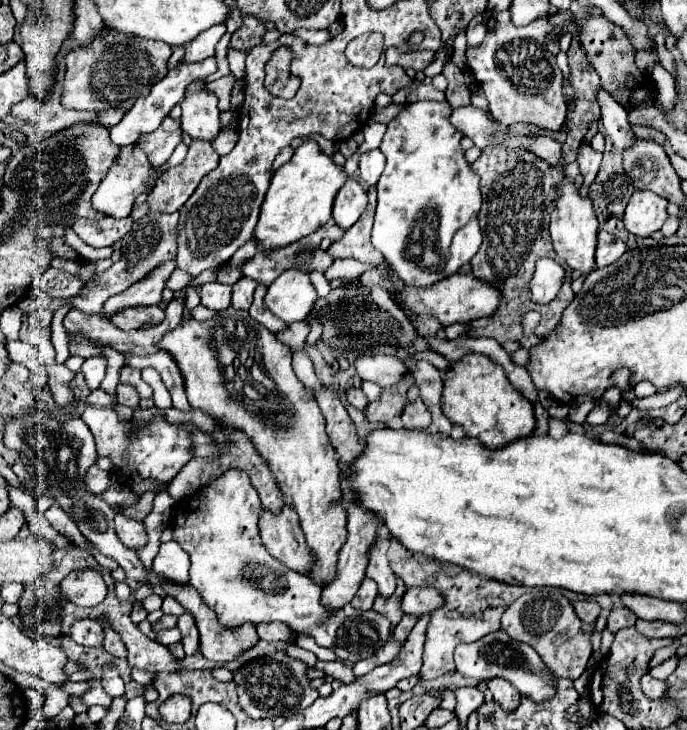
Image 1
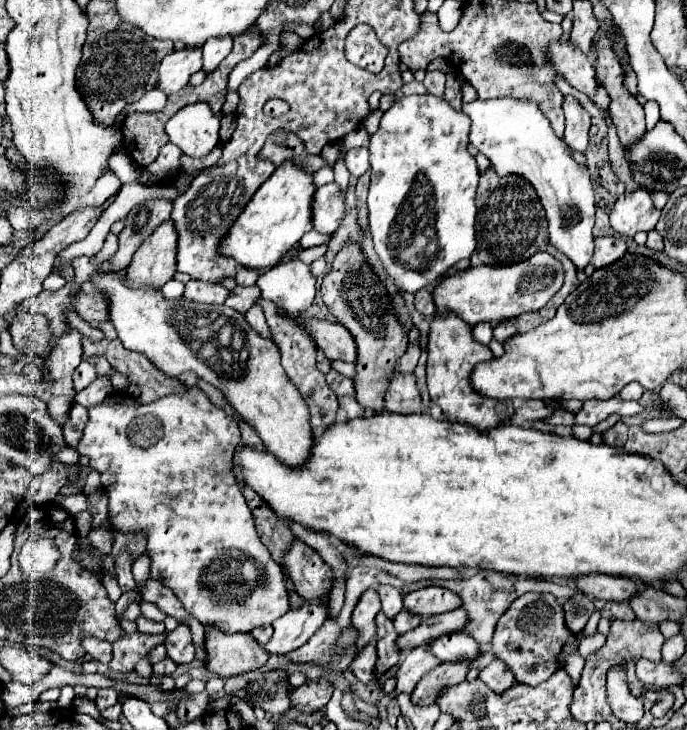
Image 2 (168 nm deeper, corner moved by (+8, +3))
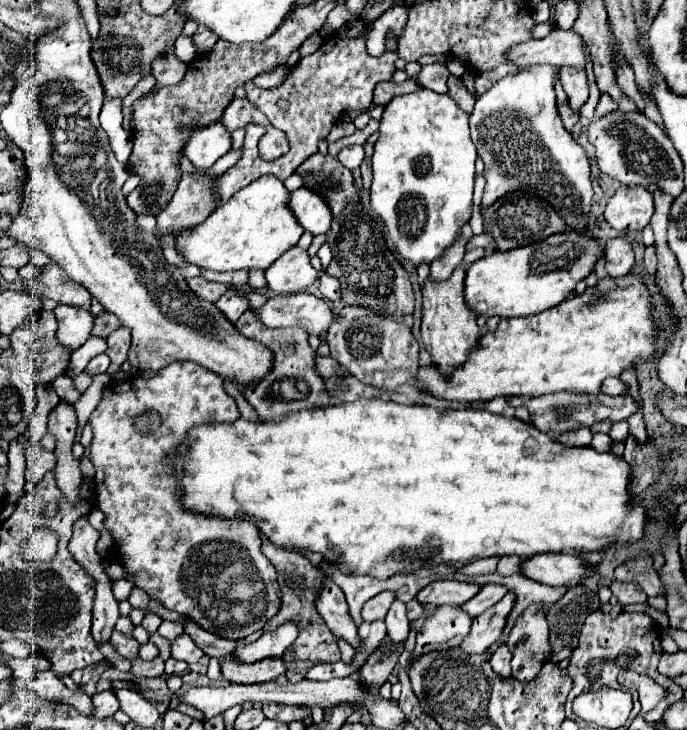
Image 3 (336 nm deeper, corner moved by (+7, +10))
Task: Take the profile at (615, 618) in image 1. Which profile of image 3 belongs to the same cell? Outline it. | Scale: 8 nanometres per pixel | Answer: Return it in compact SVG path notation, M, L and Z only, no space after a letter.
M612 583L610 585L612 595L618 599L620 605L634 605L634 603L646 603L646 593L642 593L636 585L626 585L626 583Z

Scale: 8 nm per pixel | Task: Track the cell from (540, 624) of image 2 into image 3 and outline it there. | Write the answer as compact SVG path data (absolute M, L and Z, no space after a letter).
M532 603L516 619L508 641L512 651L512 677L528 683L542 669L544 661L552 657L548 641L548 623L546 623L546 605Z

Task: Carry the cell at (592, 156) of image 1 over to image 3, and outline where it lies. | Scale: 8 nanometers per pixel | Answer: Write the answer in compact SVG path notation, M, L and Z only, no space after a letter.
M562 67L558 73L562 87L568 95L568 103L570 109L580 111L582 105L588 101L588 81L586 81L586 73L582 69L570 69L570 67Z

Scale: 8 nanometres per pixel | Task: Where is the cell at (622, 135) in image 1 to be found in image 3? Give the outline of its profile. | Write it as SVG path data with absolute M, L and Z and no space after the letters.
M552 29L544 39L530 39L522 45L514 45L508 51L514 65L554 65L554 67L576 67L584 69L586 55L584 43L572 29Z

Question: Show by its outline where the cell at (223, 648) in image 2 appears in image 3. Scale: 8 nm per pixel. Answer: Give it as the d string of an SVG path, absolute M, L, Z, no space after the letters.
M236 653L222 659L222 675L232 683L264 683L286 673L286 665L278 657L268 657L256 663L240 663Z

